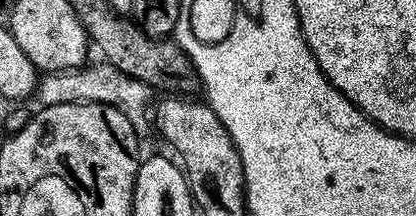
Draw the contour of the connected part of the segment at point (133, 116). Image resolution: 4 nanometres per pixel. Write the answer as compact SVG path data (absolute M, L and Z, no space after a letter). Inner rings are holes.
M98 61L89 65L73 67L70 71L51 71L41 76L36 92L37 102L44 107L64 105L65 103L103 103L112 105L128 117L135 132L145 134L146 121L148 125L148 112L152 107L150 93L152 87L142 80L136 80L122 73L110 63Z

